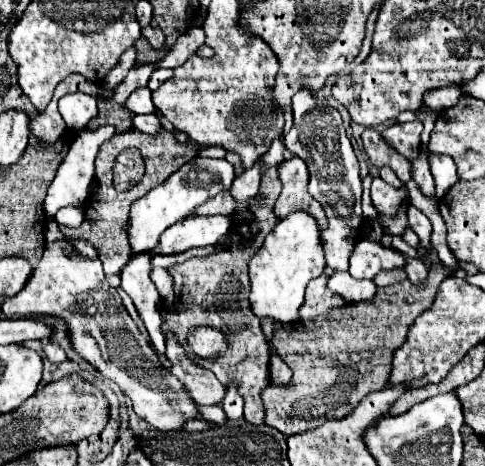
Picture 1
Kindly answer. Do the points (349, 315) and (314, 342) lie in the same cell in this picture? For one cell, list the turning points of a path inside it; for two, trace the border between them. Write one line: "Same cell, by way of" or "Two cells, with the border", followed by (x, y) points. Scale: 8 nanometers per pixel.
Same cell, by way of (338, 339)

